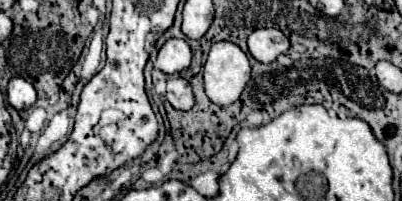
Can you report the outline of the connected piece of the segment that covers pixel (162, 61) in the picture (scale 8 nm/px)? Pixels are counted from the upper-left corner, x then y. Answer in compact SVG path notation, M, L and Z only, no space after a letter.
M167 39L163 47L159 49L159 55L155 59L155 67L161 69L167 75L179 75L183 69L187 69L191 63L191 49L185 39Z

